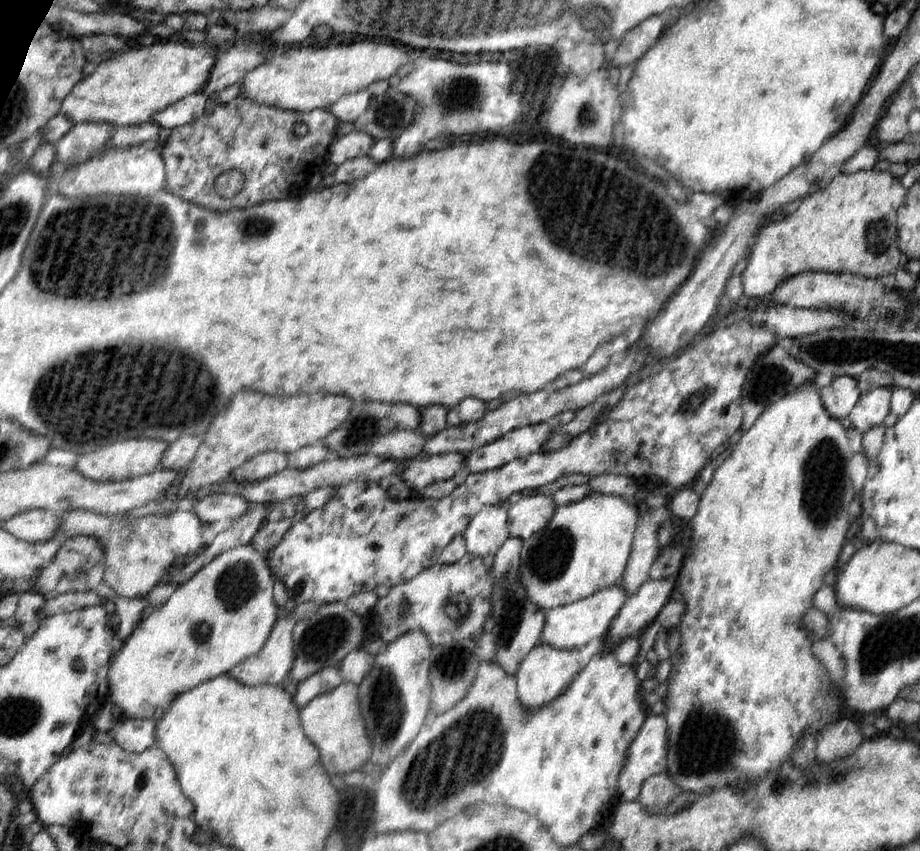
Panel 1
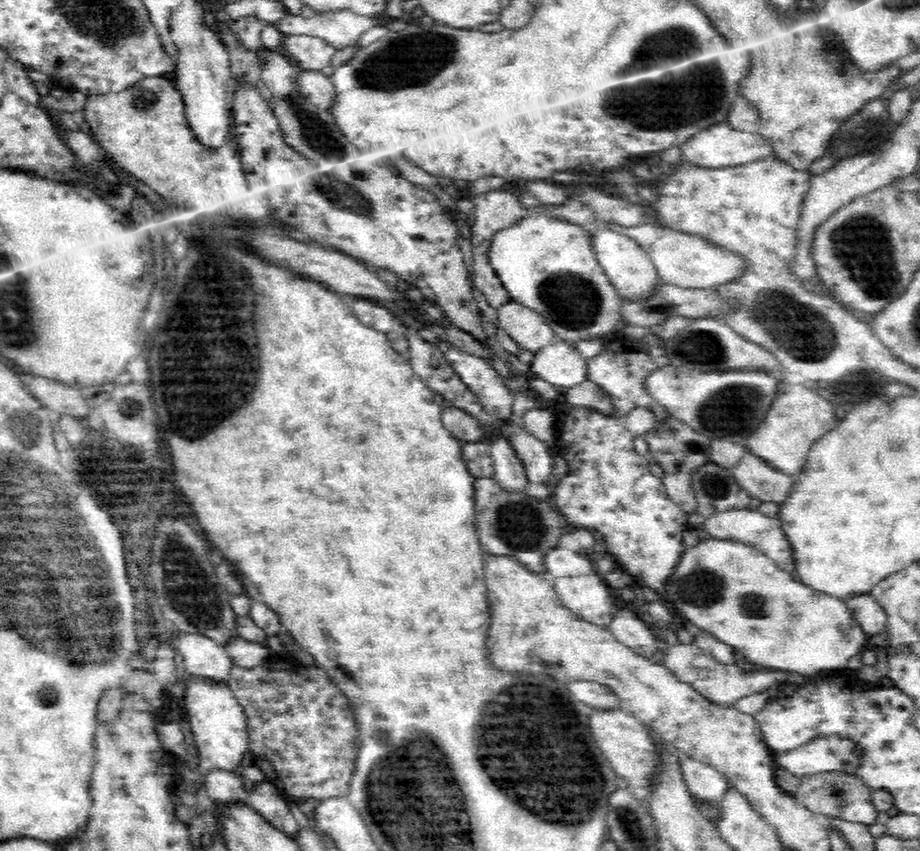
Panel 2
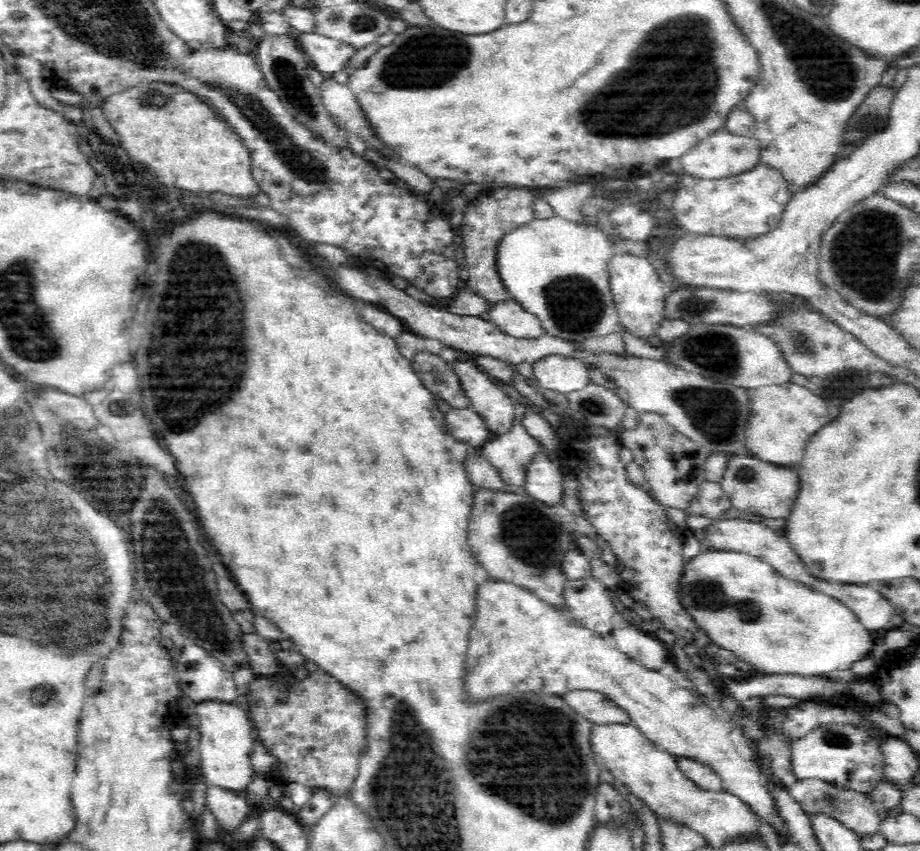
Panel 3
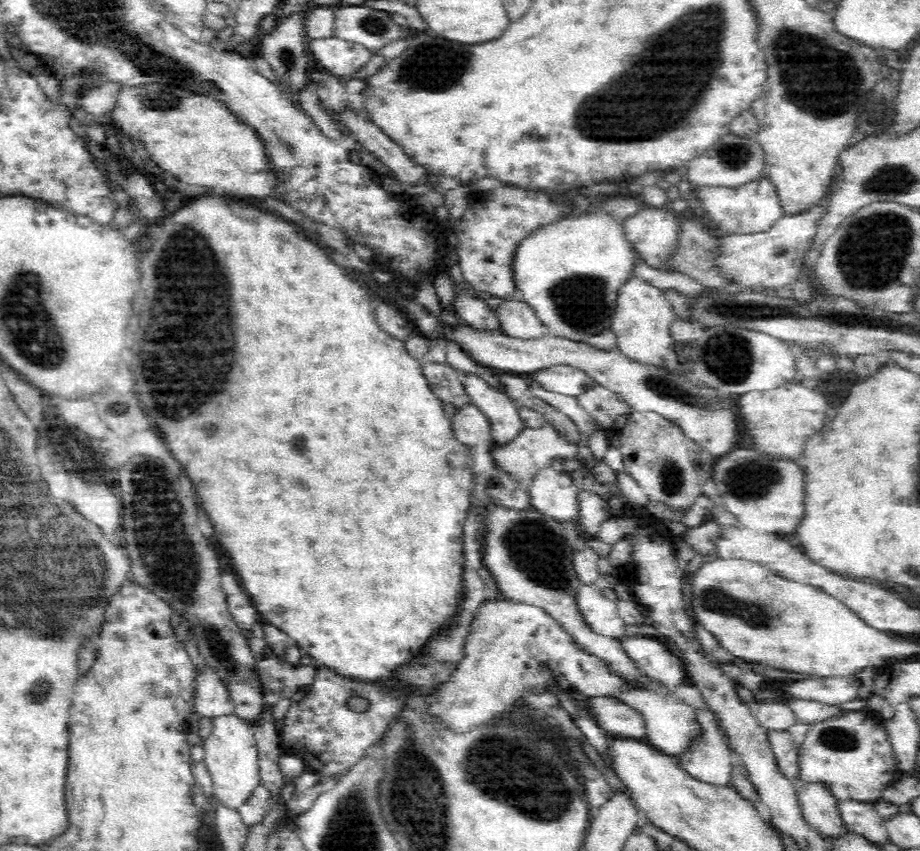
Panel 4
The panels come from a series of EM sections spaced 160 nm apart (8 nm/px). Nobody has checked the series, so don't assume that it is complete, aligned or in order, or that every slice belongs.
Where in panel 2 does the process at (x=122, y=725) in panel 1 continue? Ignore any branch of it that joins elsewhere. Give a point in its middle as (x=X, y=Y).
(x=872, y=615)

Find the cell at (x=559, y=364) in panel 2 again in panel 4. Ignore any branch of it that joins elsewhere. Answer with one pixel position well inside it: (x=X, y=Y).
(x=567, y=381)

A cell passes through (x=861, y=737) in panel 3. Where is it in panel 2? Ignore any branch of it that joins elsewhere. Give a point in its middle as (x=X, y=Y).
(x=827, y=753)

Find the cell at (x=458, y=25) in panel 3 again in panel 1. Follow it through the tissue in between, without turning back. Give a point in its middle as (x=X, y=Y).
(x=883, y=577)

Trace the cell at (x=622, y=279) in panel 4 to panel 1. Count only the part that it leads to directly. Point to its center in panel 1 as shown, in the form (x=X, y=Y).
(x=583, y=549)

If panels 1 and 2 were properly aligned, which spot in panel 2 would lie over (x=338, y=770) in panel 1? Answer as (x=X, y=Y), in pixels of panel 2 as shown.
(x=831, y=422)

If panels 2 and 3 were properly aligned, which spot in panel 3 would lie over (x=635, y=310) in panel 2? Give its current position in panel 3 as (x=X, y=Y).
(x=630, y=312)

